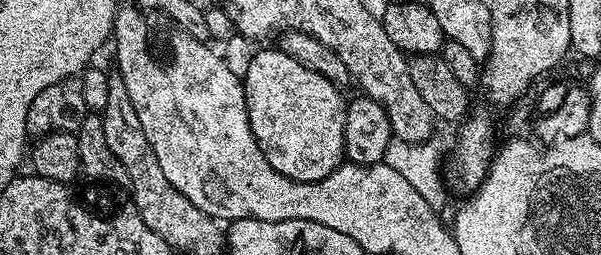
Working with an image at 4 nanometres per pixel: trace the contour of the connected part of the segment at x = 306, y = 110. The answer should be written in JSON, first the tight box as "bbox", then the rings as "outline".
{"bbox":[242,47,348,181],"outline":[[[277,47],[262,49],[246,65],[246,73],[242,77],[242,86],[248,107],[248,123],[252,127],[252,135],[258,140],[264,151],[264,159],[272,163],[280,175],[288,175],[288,179],[297,181],[322,181],[344,161],[344,119],[348,104],[343,90],[338,89],[324,75],[304,67],[292,55],[282,52]]]}

